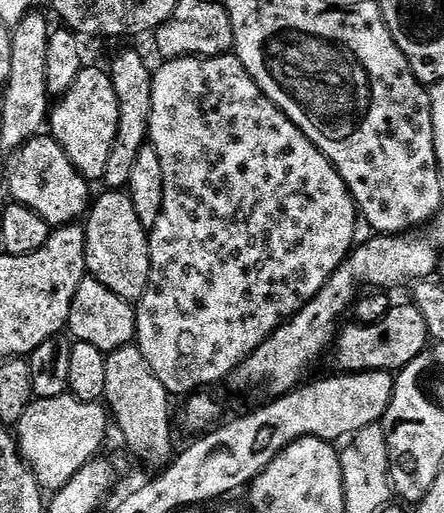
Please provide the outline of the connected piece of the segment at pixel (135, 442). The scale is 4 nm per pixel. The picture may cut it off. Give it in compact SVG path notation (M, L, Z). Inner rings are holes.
M132 343L108 354L105 369L104 402L123 435L127 447L141 461L151 461L155 469L171 463L176 452L171 425L171 394L145 362L138 344Z

